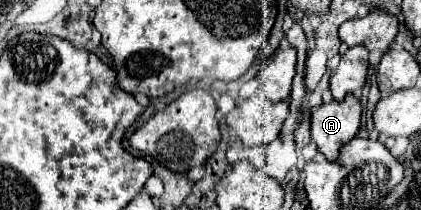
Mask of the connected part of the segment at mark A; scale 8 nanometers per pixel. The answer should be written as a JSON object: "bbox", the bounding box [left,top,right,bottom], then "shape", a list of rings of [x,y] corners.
{"bbox":[311,94,361,162],"shape":[[[347,94],[343,102],[321,104],[311,110],[311,138],[327,160],[335,162],[345,142],[357,136],[361,126],[361,104]]]}

